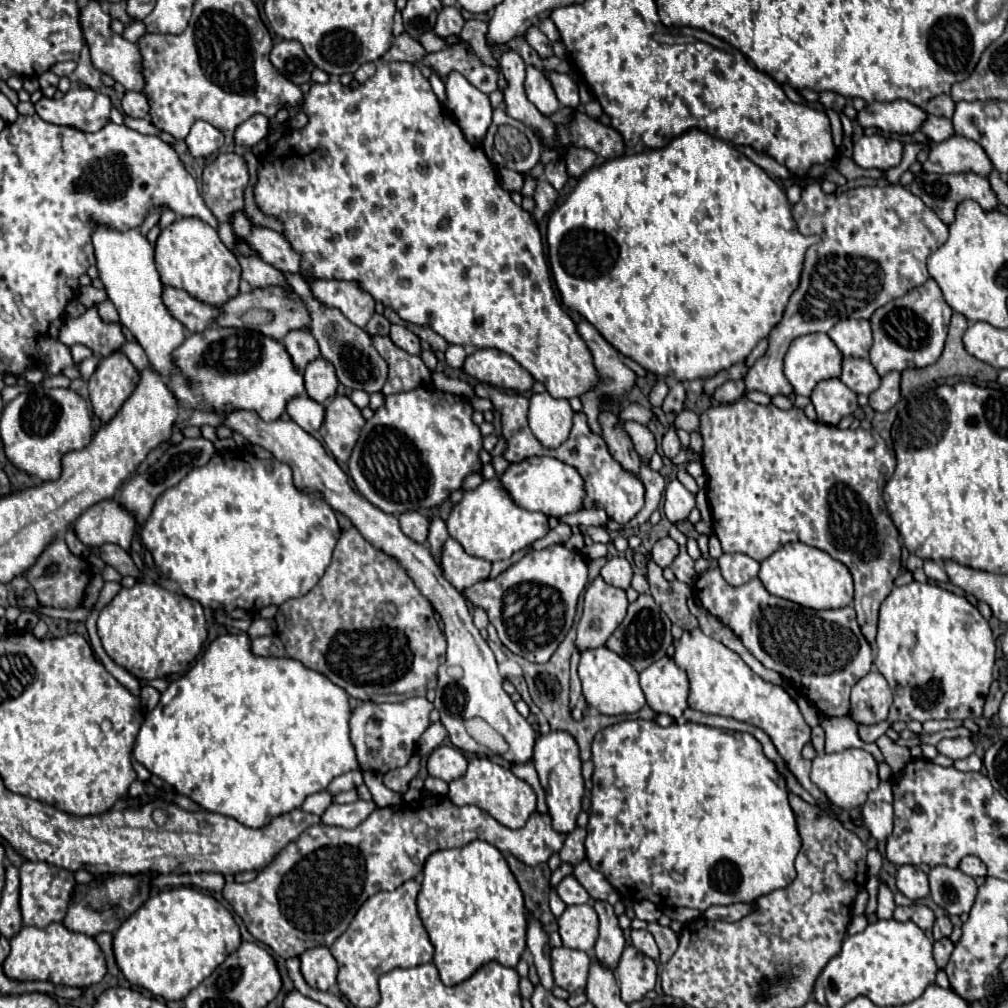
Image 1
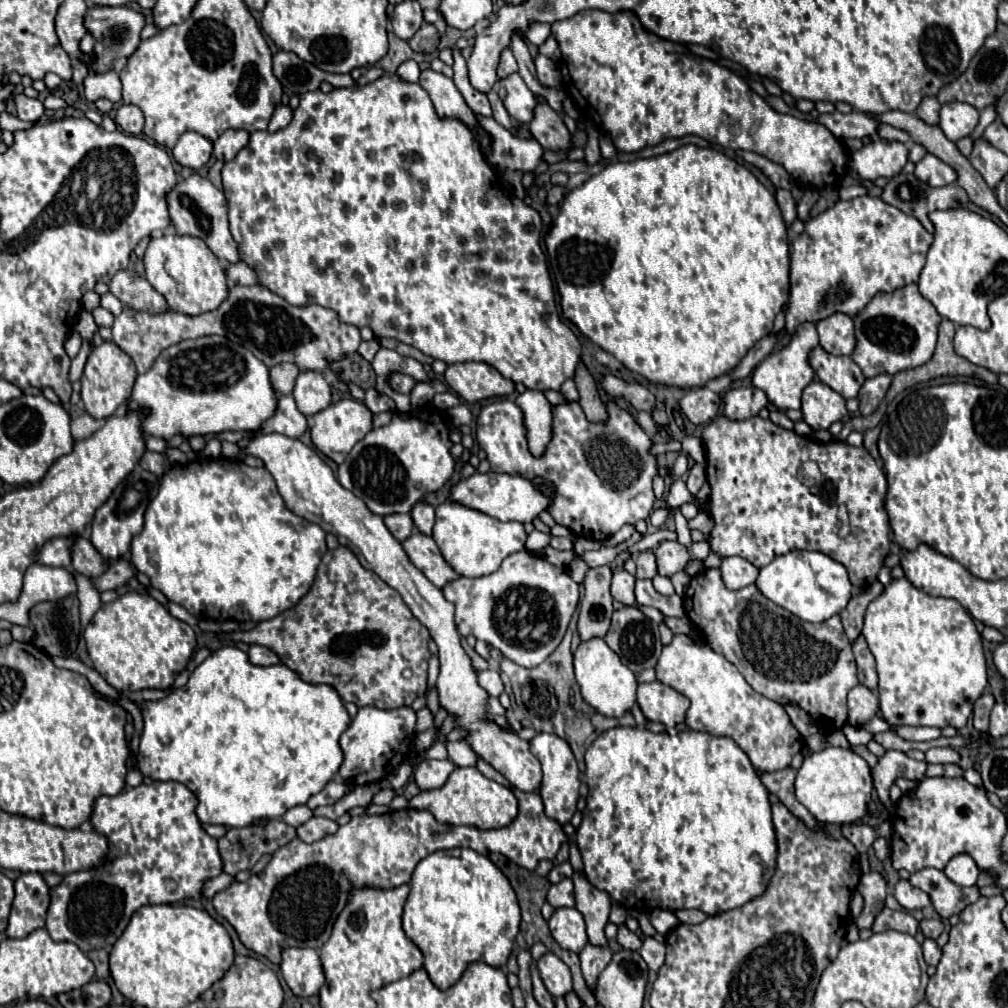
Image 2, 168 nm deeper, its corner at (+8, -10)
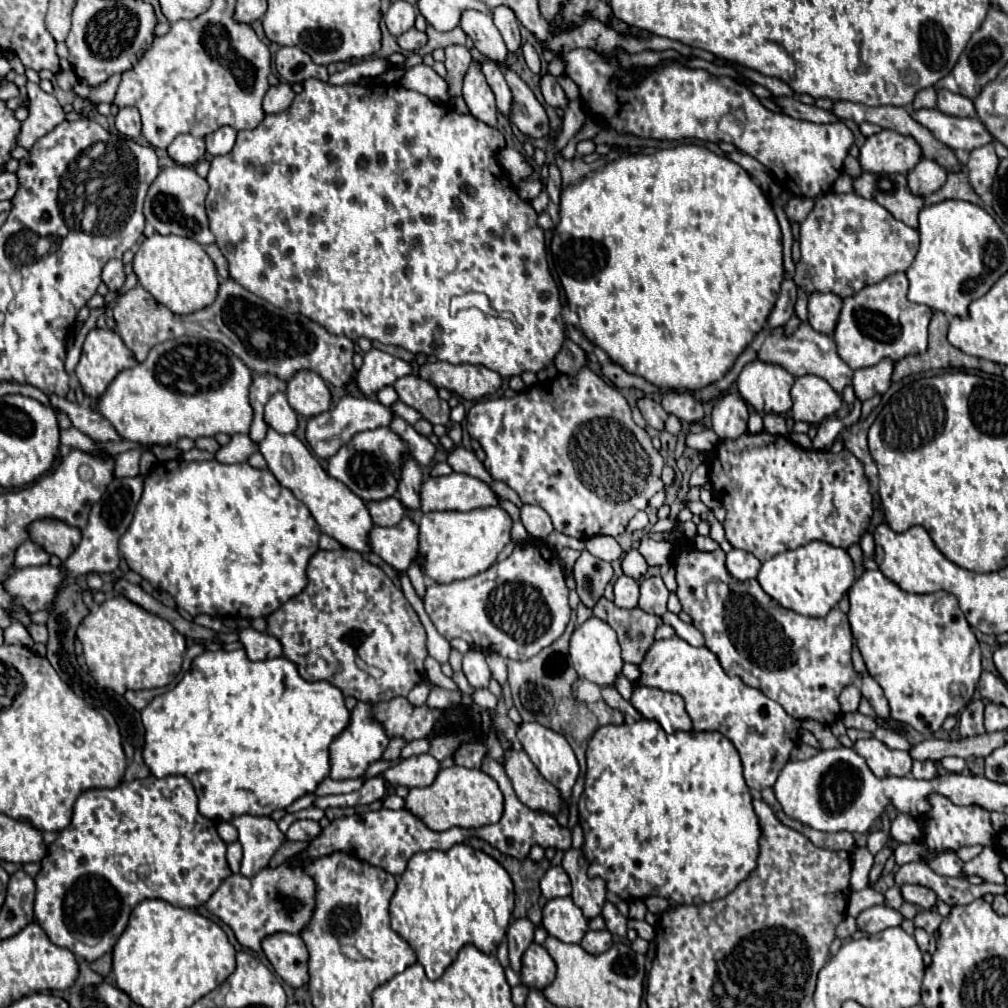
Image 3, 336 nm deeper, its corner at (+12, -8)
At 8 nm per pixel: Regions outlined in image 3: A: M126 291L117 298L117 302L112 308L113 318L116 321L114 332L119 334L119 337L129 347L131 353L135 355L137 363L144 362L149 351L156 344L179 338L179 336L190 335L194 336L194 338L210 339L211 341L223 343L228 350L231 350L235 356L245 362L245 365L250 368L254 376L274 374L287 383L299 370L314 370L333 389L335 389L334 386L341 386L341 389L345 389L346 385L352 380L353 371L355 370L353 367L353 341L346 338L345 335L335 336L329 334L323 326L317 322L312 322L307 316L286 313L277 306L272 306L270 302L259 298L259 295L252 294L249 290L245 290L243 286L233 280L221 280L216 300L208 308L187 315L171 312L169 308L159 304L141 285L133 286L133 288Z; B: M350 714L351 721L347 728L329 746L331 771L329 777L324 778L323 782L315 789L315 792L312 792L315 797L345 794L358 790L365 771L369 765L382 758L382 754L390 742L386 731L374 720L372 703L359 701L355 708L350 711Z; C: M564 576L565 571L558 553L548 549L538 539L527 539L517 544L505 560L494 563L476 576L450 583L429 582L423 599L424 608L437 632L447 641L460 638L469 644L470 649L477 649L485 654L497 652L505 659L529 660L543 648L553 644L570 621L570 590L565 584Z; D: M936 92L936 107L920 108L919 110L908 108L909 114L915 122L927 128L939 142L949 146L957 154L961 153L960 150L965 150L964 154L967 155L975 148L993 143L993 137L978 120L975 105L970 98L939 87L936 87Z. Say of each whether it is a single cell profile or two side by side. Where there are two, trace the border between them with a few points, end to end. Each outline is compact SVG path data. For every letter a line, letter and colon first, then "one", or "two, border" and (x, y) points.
A: one
B: two, border (329, 777), (335, 780), (348, 778), (359, 778), (361, 780)
C: one
D: two, border (936, 107), (951, 115), (976, 117)

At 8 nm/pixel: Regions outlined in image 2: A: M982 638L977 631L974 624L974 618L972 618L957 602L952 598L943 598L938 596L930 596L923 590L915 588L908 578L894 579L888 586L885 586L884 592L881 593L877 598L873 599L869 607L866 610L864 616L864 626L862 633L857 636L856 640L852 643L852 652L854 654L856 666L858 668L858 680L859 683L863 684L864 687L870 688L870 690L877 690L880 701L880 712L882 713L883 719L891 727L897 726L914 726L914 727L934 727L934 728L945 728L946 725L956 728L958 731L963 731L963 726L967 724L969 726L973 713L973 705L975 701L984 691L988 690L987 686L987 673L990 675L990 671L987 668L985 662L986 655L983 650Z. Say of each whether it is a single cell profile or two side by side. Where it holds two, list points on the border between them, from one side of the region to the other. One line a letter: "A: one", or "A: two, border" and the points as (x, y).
A: two, border (862, 633), (875, 663), (877, 689)

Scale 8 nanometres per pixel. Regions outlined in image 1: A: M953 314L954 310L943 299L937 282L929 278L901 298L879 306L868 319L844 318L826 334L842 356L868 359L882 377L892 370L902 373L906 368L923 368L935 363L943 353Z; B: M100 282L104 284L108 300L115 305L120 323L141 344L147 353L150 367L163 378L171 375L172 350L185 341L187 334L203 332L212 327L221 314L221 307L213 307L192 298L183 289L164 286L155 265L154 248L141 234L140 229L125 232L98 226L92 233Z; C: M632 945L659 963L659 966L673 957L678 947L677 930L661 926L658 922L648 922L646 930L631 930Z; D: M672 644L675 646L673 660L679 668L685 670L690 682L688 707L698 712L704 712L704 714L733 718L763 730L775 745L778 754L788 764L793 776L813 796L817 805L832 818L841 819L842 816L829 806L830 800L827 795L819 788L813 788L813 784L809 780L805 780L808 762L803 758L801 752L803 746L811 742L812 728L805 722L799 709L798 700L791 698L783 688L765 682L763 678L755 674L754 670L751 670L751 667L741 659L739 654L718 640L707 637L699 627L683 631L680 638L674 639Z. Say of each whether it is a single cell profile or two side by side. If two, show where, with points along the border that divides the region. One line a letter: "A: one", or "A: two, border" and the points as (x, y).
A: two, border (868, 319), (872, 335), (870, 348), (867, 351), (868, 358)
B: two, border (164, 286), (160, 293), (162, 304), (166, 311), (182, 325), (187, 333)
C: two, border (646, 930), (652, 936), (658, 949), (657, 962)
D: one

